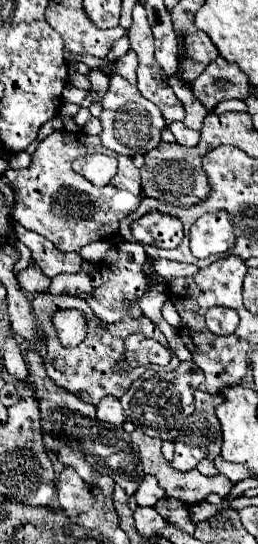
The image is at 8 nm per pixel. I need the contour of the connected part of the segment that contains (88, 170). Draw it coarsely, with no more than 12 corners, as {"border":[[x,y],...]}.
{"border":[[104,154],[74,160],[74,170],[94,186],[106,186],[117,160]]}

